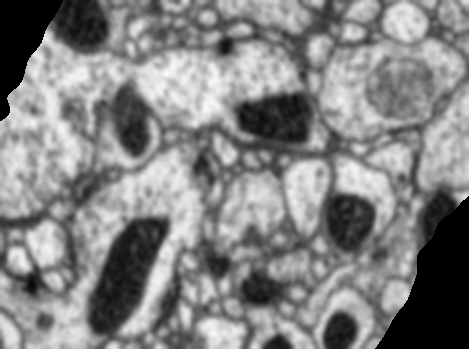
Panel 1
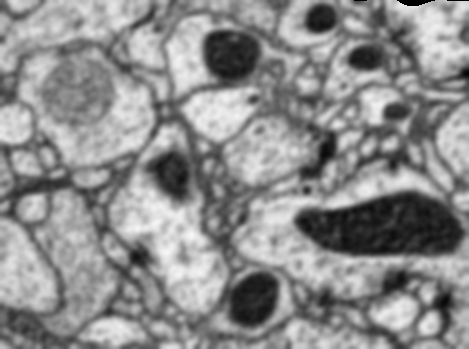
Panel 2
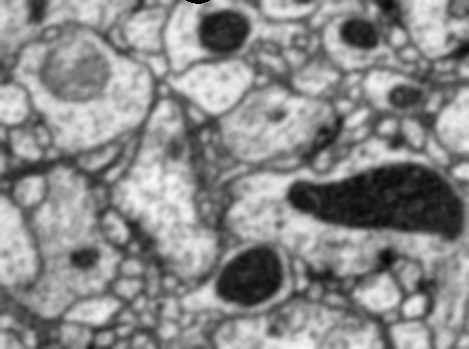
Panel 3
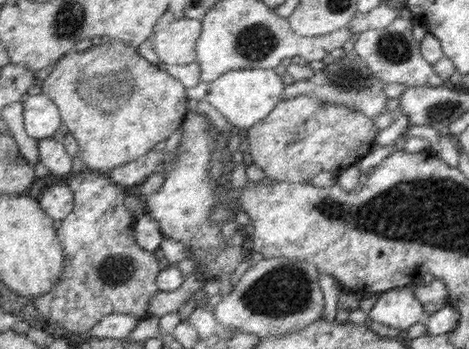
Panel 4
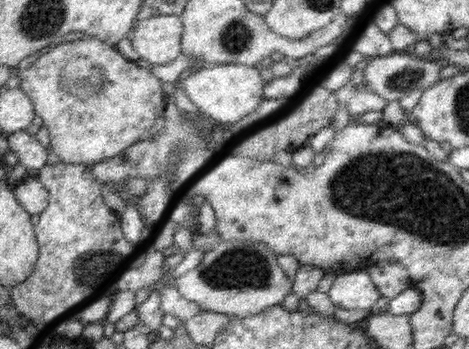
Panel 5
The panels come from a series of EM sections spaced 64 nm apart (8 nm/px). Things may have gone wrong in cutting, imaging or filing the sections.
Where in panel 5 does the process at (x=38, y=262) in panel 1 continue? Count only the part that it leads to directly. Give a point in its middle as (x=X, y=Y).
(x=354, y=290)

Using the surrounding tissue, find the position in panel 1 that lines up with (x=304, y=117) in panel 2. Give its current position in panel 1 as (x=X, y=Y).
(x=253, y=268)

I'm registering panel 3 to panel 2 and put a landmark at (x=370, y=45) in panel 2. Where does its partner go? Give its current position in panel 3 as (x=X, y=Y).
(x=358, y=18)

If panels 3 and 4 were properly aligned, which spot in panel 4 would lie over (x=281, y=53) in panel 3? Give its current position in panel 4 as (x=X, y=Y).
(x=312, y=67)

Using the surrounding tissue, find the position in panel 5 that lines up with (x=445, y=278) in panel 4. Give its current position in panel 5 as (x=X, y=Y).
(x=411, y=258)

